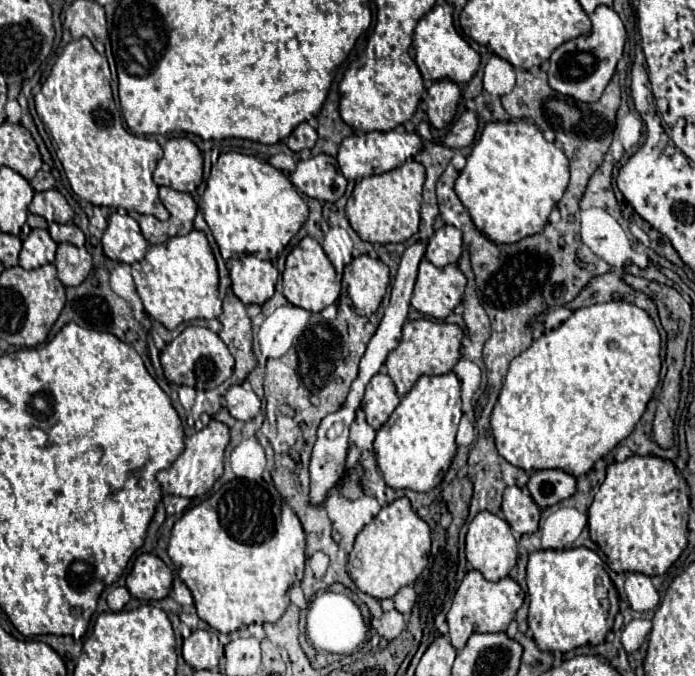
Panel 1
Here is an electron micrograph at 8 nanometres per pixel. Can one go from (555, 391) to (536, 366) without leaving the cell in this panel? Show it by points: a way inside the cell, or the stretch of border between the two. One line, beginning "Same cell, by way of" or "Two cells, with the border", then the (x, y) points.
Same cell, by way of (539, 381)

